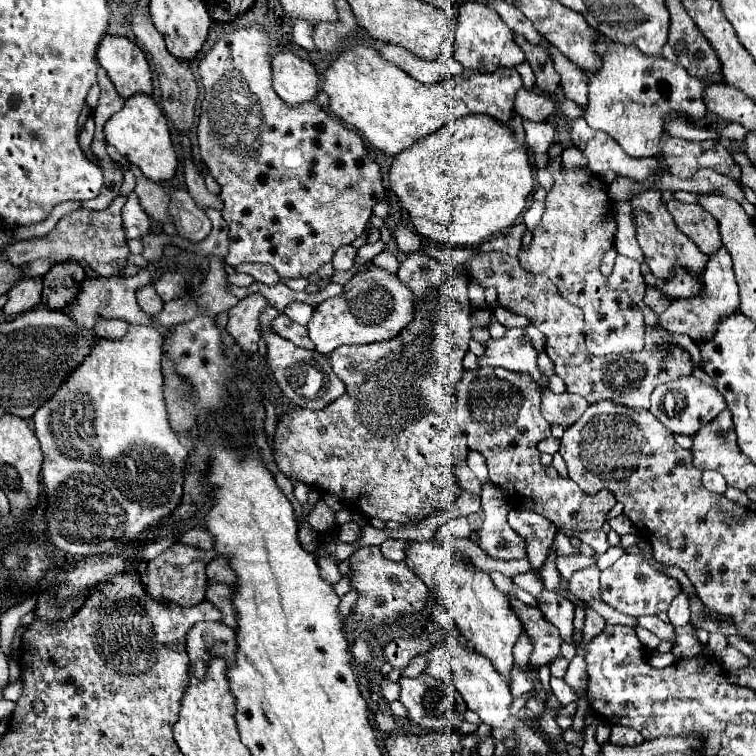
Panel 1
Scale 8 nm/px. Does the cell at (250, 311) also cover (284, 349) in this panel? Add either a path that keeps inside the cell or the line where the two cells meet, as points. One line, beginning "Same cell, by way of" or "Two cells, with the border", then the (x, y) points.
Two cells, with the border (262, 345), (263, 340), (262, 335), (260, 334), (260, 318), (263, 314), (263, 311), (265, 311), (265, 309), (270, 306)

